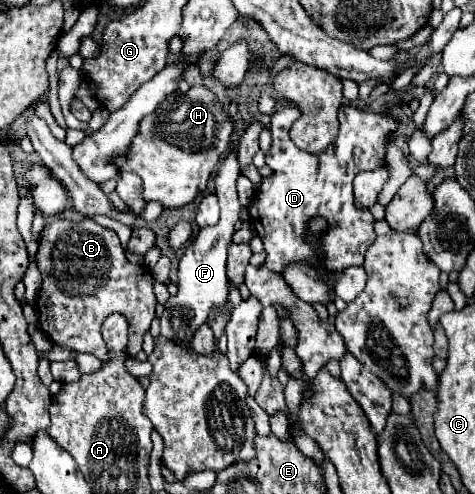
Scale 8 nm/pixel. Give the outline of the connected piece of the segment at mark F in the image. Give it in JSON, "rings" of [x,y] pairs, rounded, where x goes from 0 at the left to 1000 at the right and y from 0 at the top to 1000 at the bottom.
{"rings":[[[488,304],[472,320],[451,360],[455,397],[463,409],[463,445],[455,457],[421,462],[417,478],[392,498],[392,510],[379,522],[379,538],[375,538],[375,595],[345,615],[345,632],[337,640],[341,680],[358,684],[362,692],[400,692],[417,660],[434,652],[442,623],[451,615],[472,615],[480,603],[484,567],[476,559],[476,506],[480,506],[480,494],[488,490],[493,453],[505,441],[505,409],[501,409],[501,389],[497,389],[501,356],[505,356],[501,320],[497,320],[497,308]]]}

